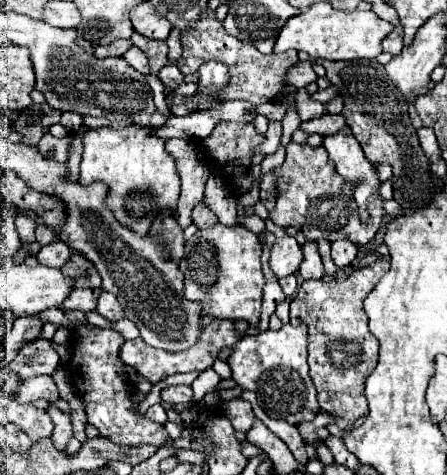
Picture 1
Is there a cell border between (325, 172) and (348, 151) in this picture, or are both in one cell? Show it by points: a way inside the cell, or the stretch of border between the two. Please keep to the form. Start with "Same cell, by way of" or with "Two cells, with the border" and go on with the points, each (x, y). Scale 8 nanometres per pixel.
Two cells, with the border (322, 146), (326, 149), (330, 160), (334, 162), (336, 172), (352, 185), (353, 197), (358, 205), (359, 216)

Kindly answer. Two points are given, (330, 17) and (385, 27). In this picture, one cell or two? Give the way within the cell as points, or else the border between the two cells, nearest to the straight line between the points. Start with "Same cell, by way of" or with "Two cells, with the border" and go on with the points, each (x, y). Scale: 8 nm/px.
Same cell, by way of (358, 24)

